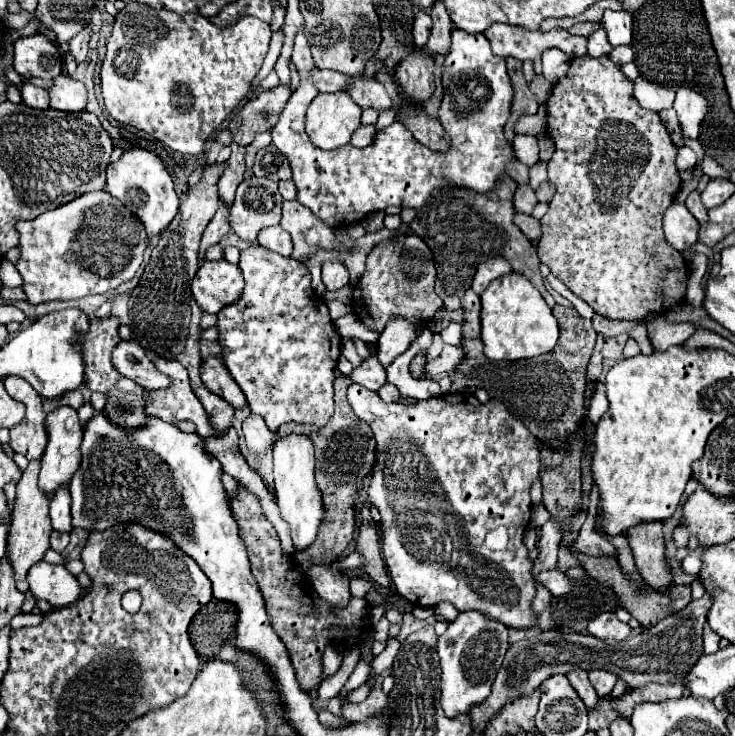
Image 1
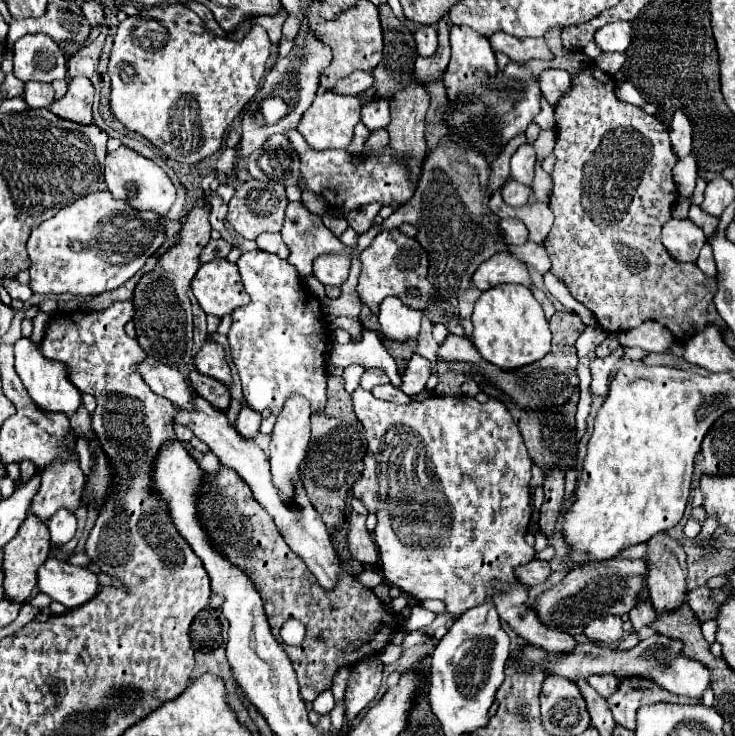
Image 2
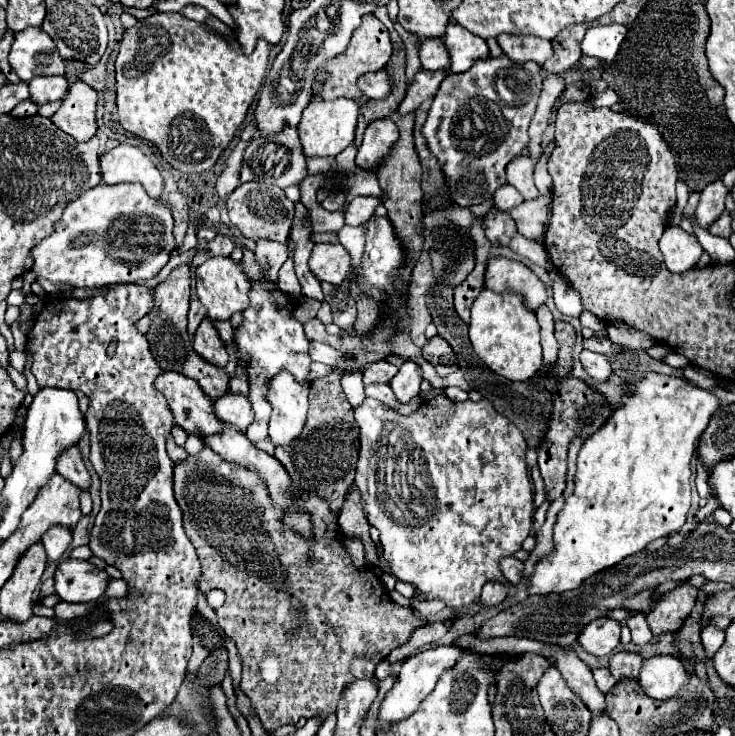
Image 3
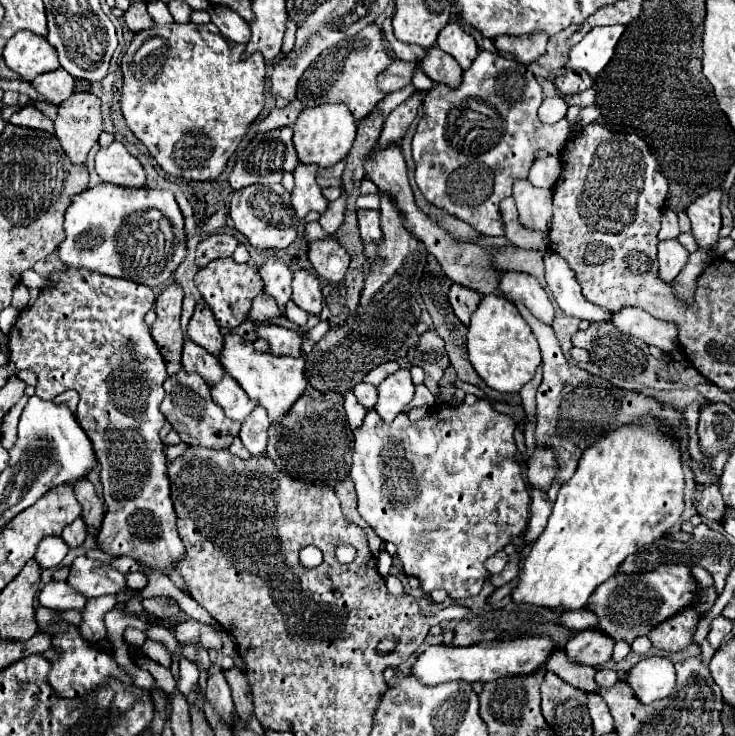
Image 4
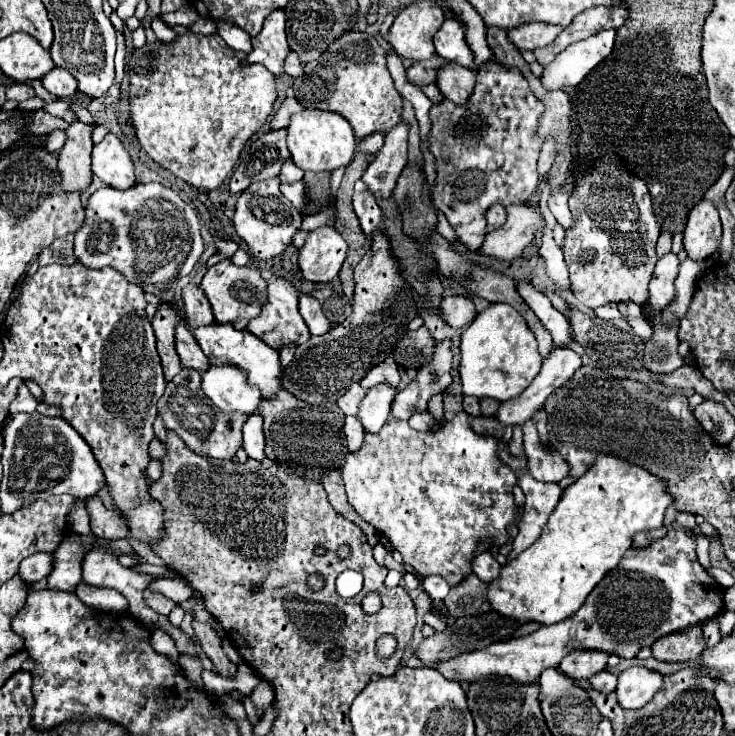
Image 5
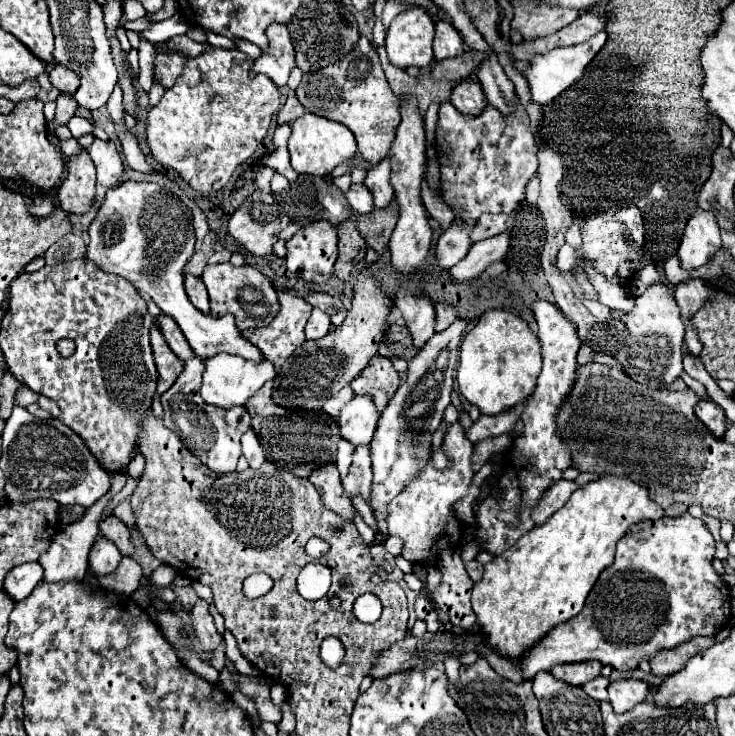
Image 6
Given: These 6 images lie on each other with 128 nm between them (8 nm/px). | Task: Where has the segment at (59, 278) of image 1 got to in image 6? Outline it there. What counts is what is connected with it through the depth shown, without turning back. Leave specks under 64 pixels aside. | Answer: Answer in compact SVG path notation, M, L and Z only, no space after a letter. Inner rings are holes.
M132 180L122 182L120 186L106 192L106 200L100 206L94 222L90 224L88 234L90 234L90 246L88 246L86 258L92 260L96 266L100 266L104 272L110 272L110 274L130 280L136 290L148 294L160 306L160 310L164 314L168 314L170 318L176 320L176 324L180 326L182 334L186 336L190 348L198 356L210 358L214 354L226 352L226 354L242 356L252 362L262 362L260 352L256 352L256 348L252 348L252 344L248 344L248 340L242 338L240 330L234 324L234 316L210 318L208 314L202 314L198 308L194 308L194 304L188 300L188 296L184 292L184 266L192 258L194 244L196 244L194 226L192 226L192 210L182 200L174 198L170 190L166 190L154 182L132 182Z

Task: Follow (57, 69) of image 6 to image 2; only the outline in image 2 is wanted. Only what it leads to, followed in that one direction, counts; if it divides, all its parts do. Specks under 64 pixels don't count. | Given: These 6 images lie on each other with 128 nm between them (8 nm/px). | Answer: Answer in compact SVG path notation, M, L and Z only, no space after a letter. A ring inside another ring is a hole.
M28 82L24 100L30 108L48 108L54 102L54 88L46 82Z

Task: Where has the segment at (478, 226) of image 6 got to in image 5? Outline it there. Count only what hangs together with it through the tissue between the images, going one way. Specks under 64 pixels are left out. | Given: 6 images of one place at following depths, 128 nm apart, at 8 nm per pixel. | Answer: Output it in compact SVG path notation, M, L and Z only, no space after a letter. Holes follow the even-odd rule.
M496 204L492 208L488 208L486 212L486 232L492 232L496 228L500 228L506 222L506 208L502 204Z

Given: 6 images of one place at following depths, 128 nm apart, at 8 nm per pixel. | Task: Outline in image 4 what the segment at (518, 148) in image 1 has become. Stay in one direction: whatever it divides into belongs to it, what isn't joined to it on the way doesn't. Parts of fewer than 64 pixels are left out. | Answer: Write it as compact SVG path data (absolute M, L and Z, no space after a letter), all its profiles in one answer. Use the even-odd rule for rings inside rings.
M516 180L512 194L518 208L518 222L524 228L548 232L552 226L552 192L536 188L528 180Z

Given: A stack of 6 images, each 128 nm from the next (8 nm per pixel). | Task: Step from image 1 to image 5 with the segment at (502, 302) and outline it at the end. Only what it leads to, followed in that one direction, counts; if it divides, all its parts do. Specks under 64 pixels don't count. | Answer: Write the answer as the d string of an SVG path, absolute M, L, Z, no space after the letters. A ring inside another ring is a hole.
M492 304L490 308L482 310L474 322L464 328L460 352L462 360L458 372L462 380L462 392L466 396L494 398L498 402L520 396L534 380L542 360L538 354L538 342L526 326L526 320L512 306L504 304Z

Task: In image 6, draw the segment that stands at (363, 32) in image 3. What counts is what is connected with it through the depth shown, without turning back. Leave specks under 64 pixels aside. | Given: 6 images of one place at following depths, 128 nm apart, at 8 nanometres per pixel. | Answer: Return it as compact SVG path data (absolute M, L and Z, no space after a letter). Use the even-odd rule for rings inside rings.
M360 38L358 46L338 64L330 64L318 72L308 72L296 90L306 112L340 122L352 130L358 142L358 154L368 164L378 164L388 154L388 144L400 124L400 108L396 108L396 94L390 90L382 72L380 60L368 38Z

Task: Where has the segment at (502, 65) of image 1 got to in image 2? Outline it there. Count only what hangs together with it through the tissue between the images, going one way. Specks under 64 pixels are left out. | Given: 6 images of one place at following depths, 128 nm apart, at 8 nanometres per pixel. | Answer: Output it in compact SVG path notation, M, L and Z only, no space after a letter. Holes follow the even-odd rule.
M452 26L450 28L450 46L452 46L452 58L448 64L448 70L444 74L444 86L448 90L450 100L454 100L454 96L458 92L468 92L468 94L480 94L480 88L484 86L484 80L488 80L488 76L492 76L492 72L496 72L496 56L490 48L488 38L480 36L478 32L474 32L468 26ZM292 130L286 136L292 140L296 154L300 156L302 186L320 194L330 206L338 208L340 212L350 212L370 202L406 204L414 194L416 184L408 180L408 168L400 160L392 158L390 146L382 150L382 154L376 160L356 160L346 150L312 150L298 130Z

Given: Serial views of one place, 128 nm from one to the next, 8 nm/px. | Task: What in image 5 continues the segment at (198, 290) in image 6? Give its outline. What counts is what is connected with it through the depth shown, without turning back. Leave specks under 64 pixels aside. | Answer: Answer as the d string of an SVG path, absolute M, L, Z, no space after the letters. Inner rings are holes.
M186 284L182 288L182 300L184 300L184 312L188 316L188 324L186 324L188 328L214 324L210 302L196 284Z

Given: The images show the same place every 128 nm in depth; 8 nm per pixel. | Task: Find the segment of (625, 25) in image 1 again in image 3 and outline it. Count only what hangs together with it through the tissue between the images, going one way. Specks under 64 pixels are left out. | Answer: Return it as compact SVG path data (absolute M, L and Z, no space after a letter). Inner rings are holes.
M608 24L608 26L592 26L588 28L584 40L580 42L582 54L600 60L602 64L610 64L622 40L608 40L608 38L624 38L626 36L626 26L622 24Z

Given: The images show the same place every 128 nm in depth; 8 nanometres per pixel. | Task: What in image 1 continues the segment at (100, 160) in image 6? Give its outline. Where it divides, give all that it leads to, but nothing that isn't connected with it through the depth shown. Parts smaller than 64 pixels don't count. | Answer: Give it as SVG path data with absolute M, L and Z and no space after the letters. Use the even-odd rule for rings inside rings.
M130 148L120 156L120 160L108 164L106 190L140 218L150 238L166 230L178 212L178 196L172 188L172 176L166 172L162 160L150 150Z

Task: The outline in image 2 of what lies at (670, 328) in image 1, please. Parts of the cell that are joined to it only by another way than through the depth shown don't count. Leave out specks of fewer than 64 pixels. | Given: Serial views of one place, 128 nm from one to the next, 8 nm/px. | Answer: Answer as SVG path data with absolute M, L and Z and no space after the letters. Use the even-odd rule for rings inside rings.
M644 322L636 330L620 332L618 340L624 346L640 346L648 352L664 352L668 346L672 346L676 341L669 330L656 322Z

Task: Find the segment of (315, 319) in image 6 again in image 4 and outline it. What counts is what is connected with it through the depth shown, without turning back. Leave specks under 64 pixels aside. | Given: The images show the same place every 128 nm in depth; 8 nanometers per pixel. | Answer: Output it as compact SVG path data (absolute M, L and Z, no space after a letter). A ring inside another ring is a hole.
M296 270L292 280L292 300L308 316L320 316L322 310L322 292L320 282L306 270Z

